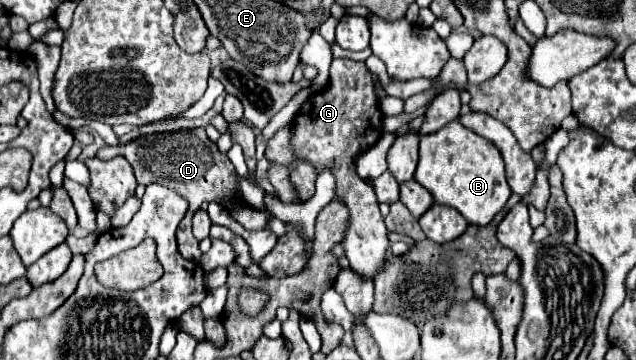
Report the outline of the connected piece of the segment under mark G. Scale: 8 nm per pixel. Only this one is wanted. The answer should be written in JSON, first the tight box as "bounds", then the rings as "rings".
{"bounds":[292,59,388,277],"rings":[[[334,59],[330,65],[330,83],[324,91],[310,95],[292,121],[292,153],[298,161],[308,161],[316,171],[330,169],[336,179],[336,195],[348,207],[350,221],[340,245],[350,267],[362,277],[374,277],[386,261],[388,239],[386,225],[378,209],[374,189],[356,173],[356,157],[378,143],[382,137],[382,111],[378,105],[376,83],[366,63],[352,59]]]}

